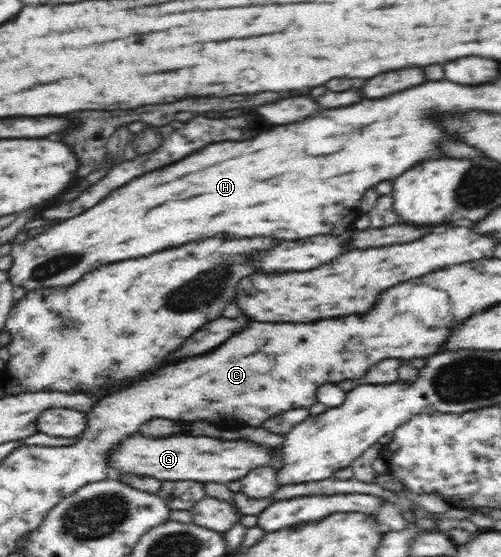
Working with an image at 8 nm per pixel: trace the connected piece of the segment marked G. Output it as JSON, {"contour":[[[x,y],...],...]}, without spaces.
{"contour":[[[184,430],[166,438],[146,438],[140,433],[130,436],[120,444],[112,454],[112,466],[116,470],[152,477],[160,481],[190,480],[196,482],[215,482],[226,484],[242,480],[254,468],[272,466],[280,458],[280,447],[268,447],[244,440],[214,440],[214,438],[196,438]]]}

